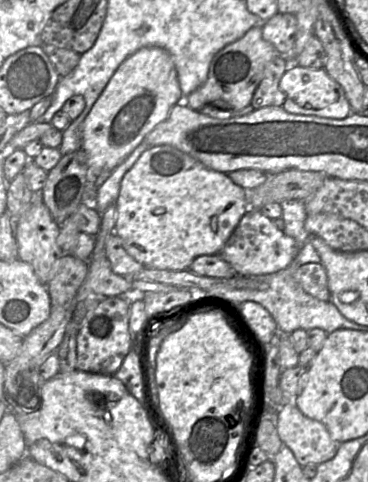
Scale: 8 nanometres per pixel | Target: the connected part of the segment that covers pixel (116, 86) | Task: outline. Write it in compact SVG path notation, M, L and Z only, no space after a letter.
M156 46L143 47L127 57L114 72L81 125L81 149L87 157L90 176L113 171L177 103L182 103L177 71L171 55Z

